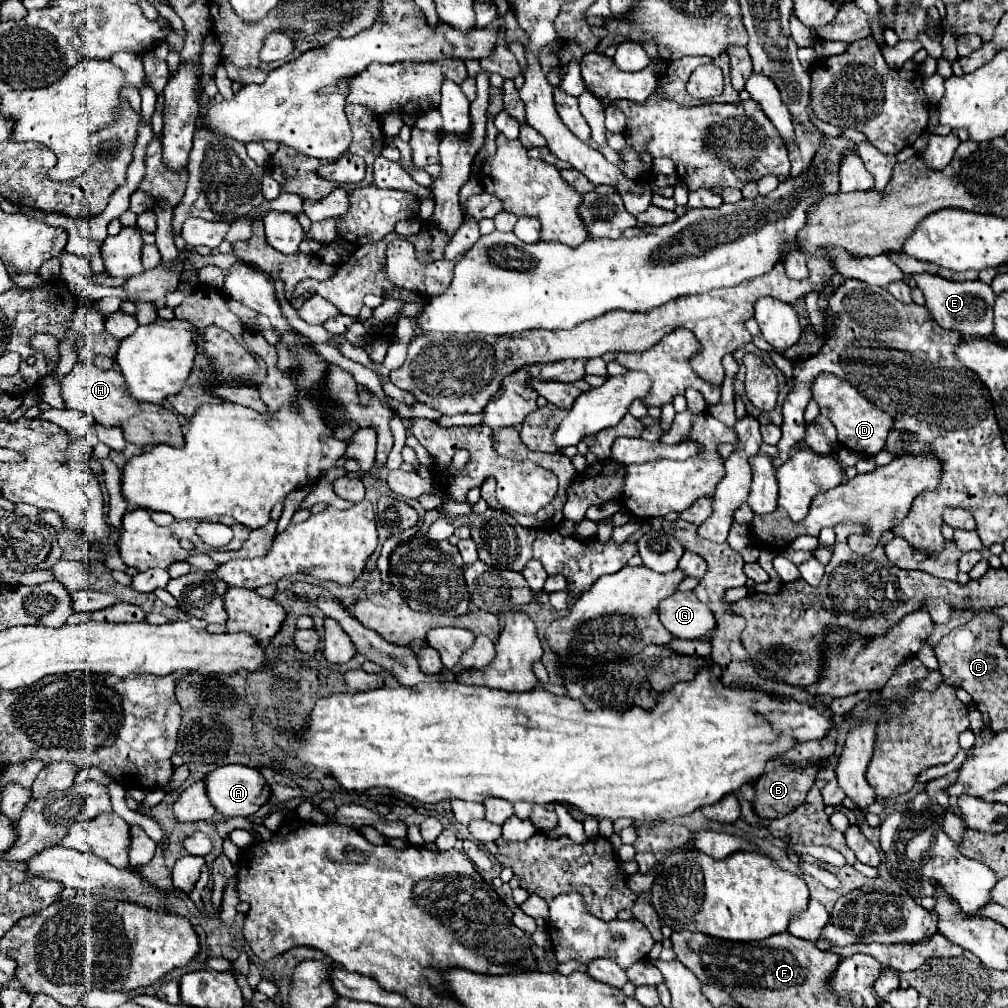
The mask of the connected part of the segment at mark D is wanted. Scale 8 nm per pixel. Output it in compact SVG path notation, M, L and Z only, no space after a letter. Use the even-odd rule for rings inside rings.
M827 372L817 376L817 380L813 380L811 392L813 392L813 400L819 404L821 414L827 416L833 422L833 426L837 428L839 446L851 448L853 452L859 452L863 456L875 456L877 452L883 450L883 444L887 440L887 432L893 424L893 420L887 412L873 406L849 382L839 380L837 376L827 374Z

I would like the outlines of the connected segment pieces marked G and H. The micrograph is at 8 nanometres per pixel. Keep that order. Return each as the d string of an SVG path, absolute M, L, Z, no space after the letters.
M675 592L659 604L659 618L663 626L675 636L697 640L709 634L715 626L713 612L695 596L695 592Z
M77 362L75 368L61 378L61 396L67 408L75 408L83 414L91 414L101 426L119 426L123 428L125 440L141 446L155 444L173 444L183 446L183 432L177 420L177 414L165 406L157 406L151 402L133 400L127 394L123 376L117 370L101 370L95 364Z

